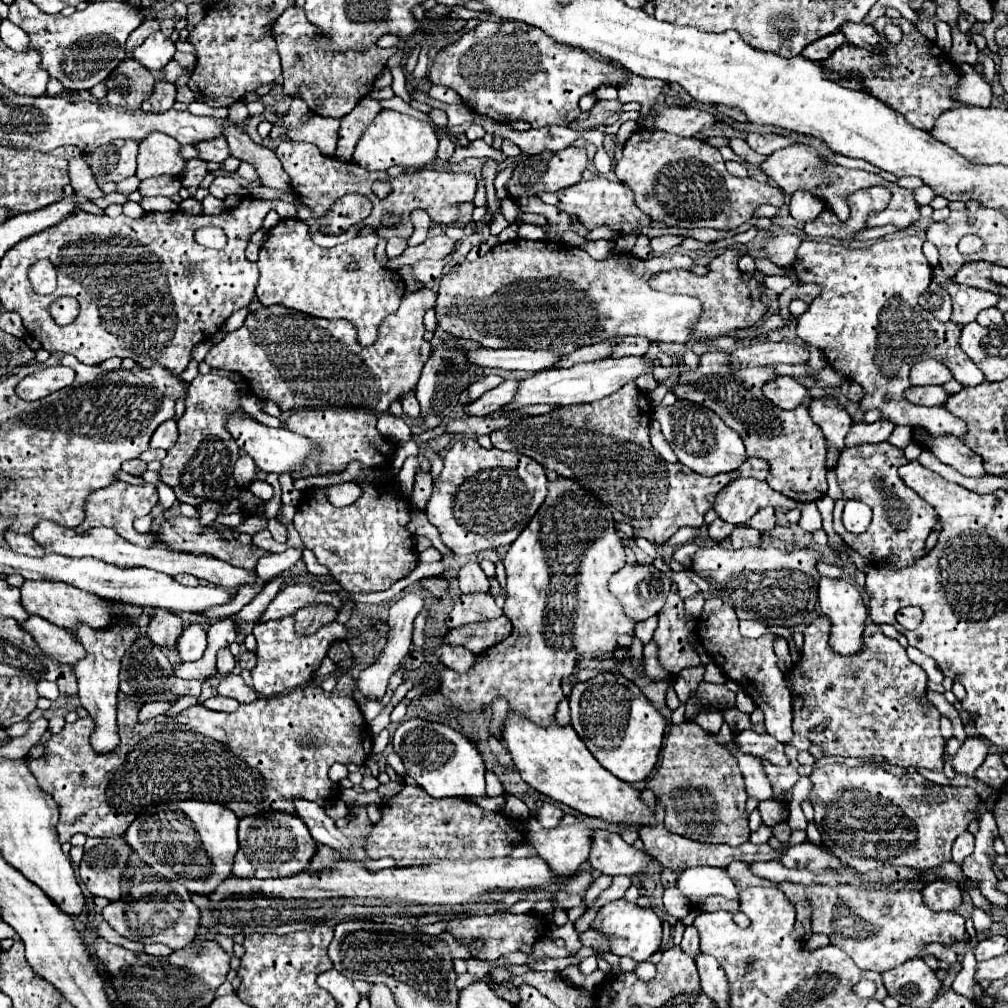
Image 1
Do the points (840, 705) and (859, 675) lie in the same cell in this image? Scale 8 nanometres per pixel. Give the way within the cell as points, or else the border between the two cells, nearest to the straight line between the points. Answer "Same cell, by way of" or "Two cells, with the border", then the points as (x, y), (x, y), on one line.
Same cell, by way of (856, 691)

